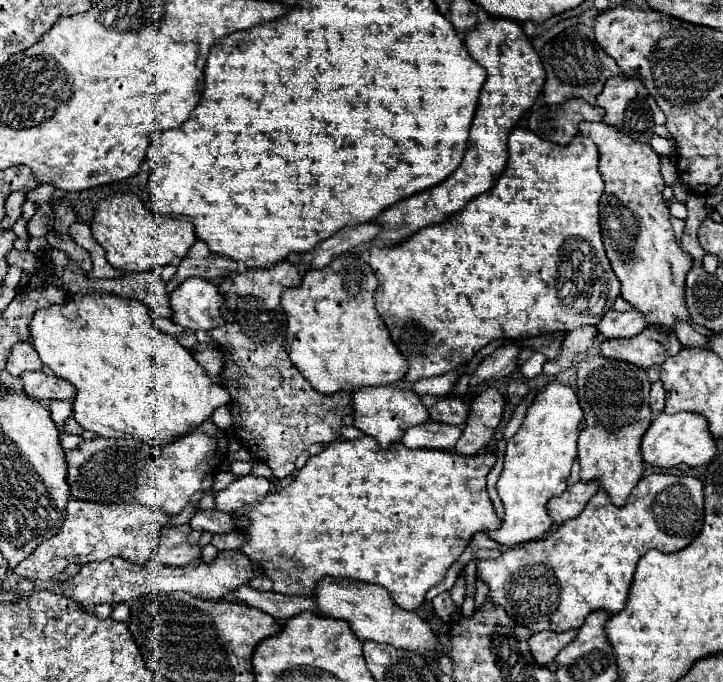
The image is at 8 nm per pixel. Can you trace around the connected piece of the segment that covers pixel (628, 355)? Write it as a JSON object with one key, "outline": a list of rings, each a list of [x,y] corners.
{"outline":[[[645,328],[633,338],[605,340],[601,344],[601,354],[613,360],[631,362],[643,370],[651,366],[661,366],[667,358],[681,350],[681,342],[675,334],[665,334],[657,328]]]}

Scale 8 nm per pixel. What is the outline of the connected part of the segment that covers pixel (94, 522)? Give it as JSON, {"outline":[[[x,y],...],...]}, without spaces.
{"outline":[[[67,502],[67,518],[61,530],[45,540],[31,558],[19,562],[13,574],[29,580],[51,580],[55,574],[63,572],[69,564],[101,562],[113,556],[129,560],[133,564],[145,564],[159,542],[160,530],[171,520],[143,504],[95,504],[95,502]]]}

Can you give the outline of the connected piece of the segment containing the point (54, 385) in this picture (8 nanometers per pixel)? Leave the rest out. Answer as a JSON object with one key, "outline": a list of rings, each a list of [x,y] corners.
{"outline":[[[43,370],[23,372],[21,382],[23,382],[25,394],[35,400],[73,400],[75,398],[75,388],[69,382],[57,378],[55,374],[47,374]]]}

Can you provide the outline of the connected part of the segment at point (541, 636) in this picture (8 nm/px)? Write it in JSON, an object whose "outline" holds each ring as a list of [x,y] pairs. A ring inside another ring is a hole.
{"outline":[[[575,630],[563,632],[563,634],[551,634],[551,632],[537,632],[529,638],[529,652],[537,666],[549,666],[561,648],[565,648],[573,638]]]}

